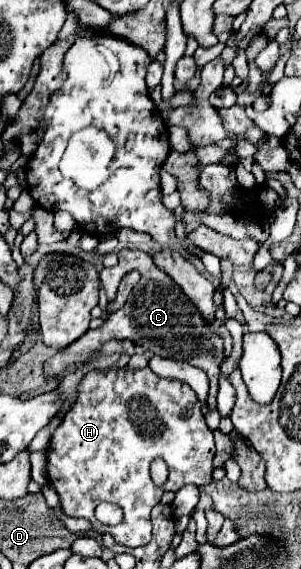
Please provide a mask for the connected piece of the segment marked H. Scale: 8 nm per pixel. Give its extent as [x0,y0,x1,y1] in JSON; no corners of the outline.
[47,368,215,546]

